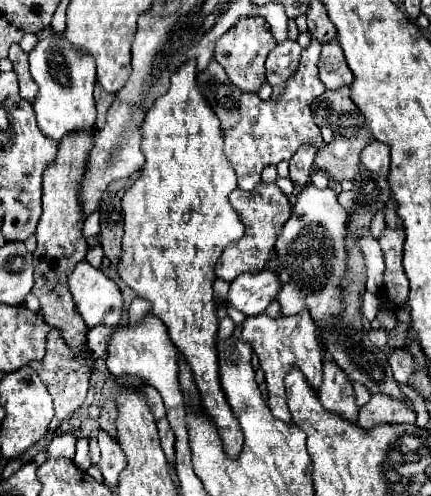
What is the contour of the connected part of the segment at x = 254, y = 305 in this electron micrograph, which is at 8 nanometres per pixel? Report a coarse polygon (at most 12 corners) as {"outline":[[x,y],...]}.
{"outline":[[239,274],[227,302],[245,316],[265,312],[279,292],[277,274]]}

